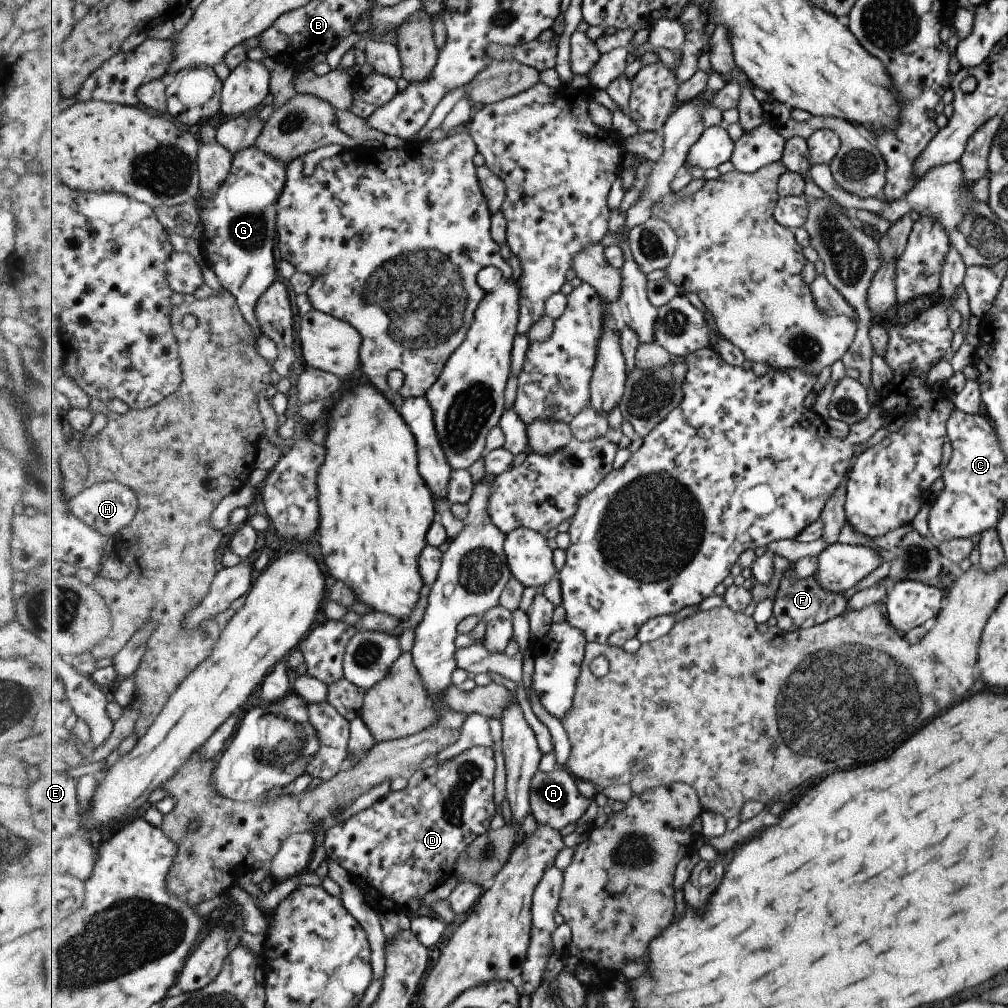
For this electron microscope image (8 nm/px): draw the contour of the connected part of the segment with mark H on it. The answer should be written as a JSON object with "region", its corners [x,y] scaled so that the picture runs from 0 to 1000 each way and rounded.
{"region":[[[106,477],[93,480],[87,485],[83,484],[80,490],[68,497],[68,506],[96,528],[111,533],[132,518],[137,507],[137,500],[136,490],[131,484],[121,478]]]}

